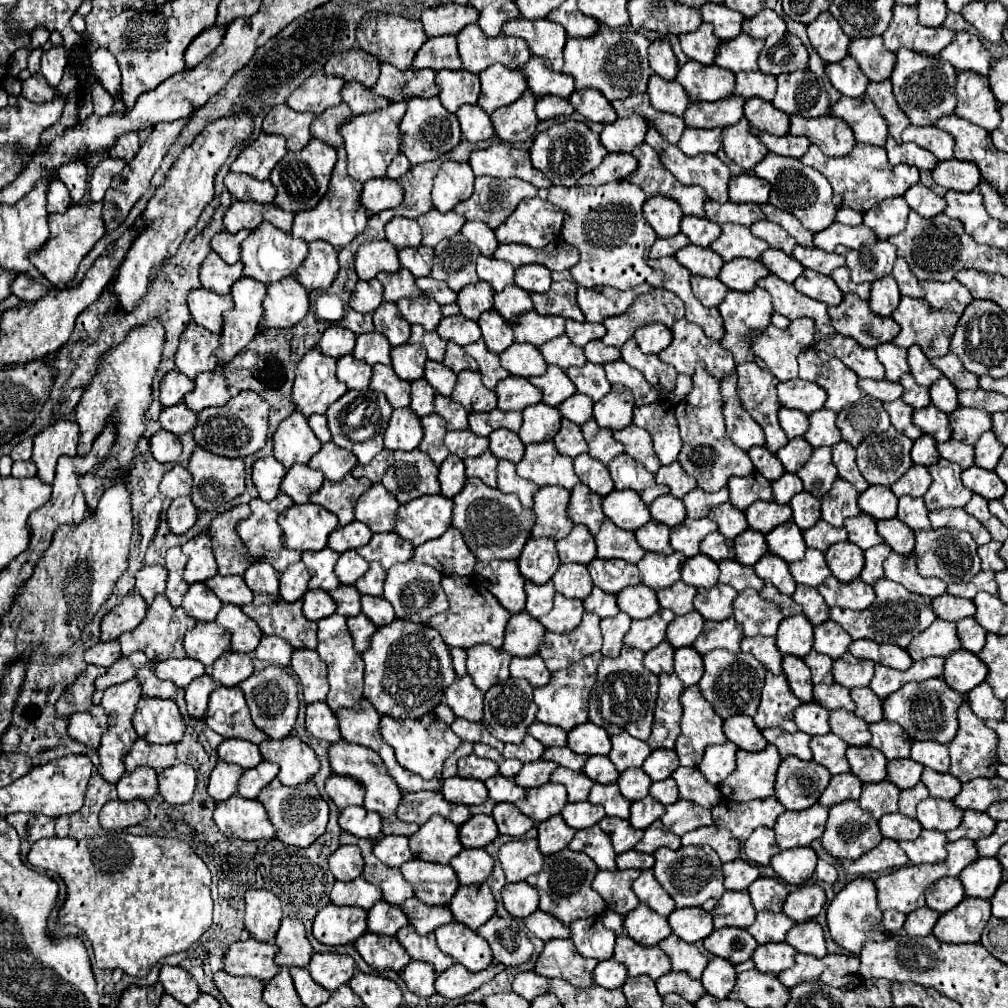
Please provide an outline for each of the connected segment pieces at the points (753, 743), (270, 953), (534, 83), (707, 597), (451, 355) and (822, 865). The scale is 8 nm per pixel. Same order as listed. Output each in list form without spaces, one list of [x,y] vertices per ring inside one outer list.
[[[732,716],[724,720],[724,732],[730,742],[748,752],[760,752],[768,744],[750,716]]]
[[[254,938],[234,942],[224,956],[224,970],[232,976],[256,976],[268,982],[278,974],[274,954],[276,944],[272,942],[258,942]]]
[[[532,56],[524,66],[522,66],[526,78],[528,78],[528,86],[536,96],[542,94],[554,94],[554,96],[562,96],[568,98],[574,92],[574,78],[562,72],[554,72],[550,70],[548,62],[544,62],[544,58],[540,56]]]
[[[716,584],[712,588],[698,588],[694,598],[694,608],[706,620],[726,620],[732,614],[732,602],[736,598],[736,590],[726,584]]]
[[[448,342],[448,348],[446,348],[446,356],[444,356],[444,364],[454,370],[456,374],[462,372],[462,370],[478,370],[476,366],[476,360],[472,356],[468,356],[464,352],[462,346],[458,346],[456,342]]]
[[[824,860],[818,862],[818,866],[816,866],[816,876],[818,876],[822,882],[830,884],[830,886],[838,880],[838,872],[836,872],[834,864],[828,864],[828,862],[824,862]]]

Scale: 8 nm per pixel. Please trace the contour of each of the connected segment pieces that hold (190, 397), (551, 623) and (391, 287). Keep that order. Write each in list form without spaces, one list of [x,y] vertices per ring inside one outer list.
[[[202,372],[194,380],[194,384],[194,390],[184,398],[184,404],[194,412],[200,412],[210,406],[224,406],[230,400],[228,384],[218,372]]]
[[[556,594],[554,608],[548,614],[544,614],[544,618],[538,618],[538,620],[546,626],[546,630],[570,632],[580,624],[582,614],[584,614],[582,600],[576,600],[576,598],[572,600],[572,598],[566,598],[564,594]]]
[[[406,268],[398,270],[396,274],[380,272],[378,280],[384,286],[384,300],[388,302],[398,302],[400,298],[416,298],[422,294],[416,286],[416,278]]]

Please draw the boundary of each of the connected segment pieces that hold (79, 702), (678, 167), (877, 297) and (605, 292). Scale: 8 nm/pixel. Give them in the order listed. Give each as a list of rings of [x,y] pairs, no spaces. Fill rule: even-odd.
[[[88,666],[72,686],[56,702],[56,714],[60,718],[70,718],[76,712],[84,712],[92,708],[92,694],[94,694],[94,680],[102,676],[106,670],[100,666]]]
[[[648,128],[646,144],[650,144],[666,170],[670,170],[678,182],[690,186],[698,184],[706,190],[708,198],[718,202],[728,202],[728,182],[730,170],[728,166],[714,154],[698,154],[686,156],[678,146],[668,144],[668,140],[654,128]]]
[[[892,276],[878,278],[872,282],[872,294],[870,294],[870,308],[880,316],[890,316],[900,302],[900,290],[896,286],[896,280]]]
[[[596,286],[594,290],[578,288],[578,306],[586,316],[586,322],[602,322],[610,316],[620,316],[626,312],[626,308],[632,304],[632,300],[652,290],[650,286],[638,286],[634,290],[614,290],[606,286]]]

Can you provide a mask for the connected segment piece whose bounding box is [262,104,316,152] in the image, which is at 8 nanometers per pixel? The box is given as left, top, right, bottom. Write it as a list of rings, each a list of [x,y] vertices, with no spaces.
[[[286,104],[282,106],[274,106],[266,118],[264,118],[264,126],[262,130],[266,134],[280,134],[286,138],[286,148],[292,152],[302,150],[312,134],[310,134],[310,124],[316,116],[312,116],[310,112],[292,112],[292,108],[288,108]]]

